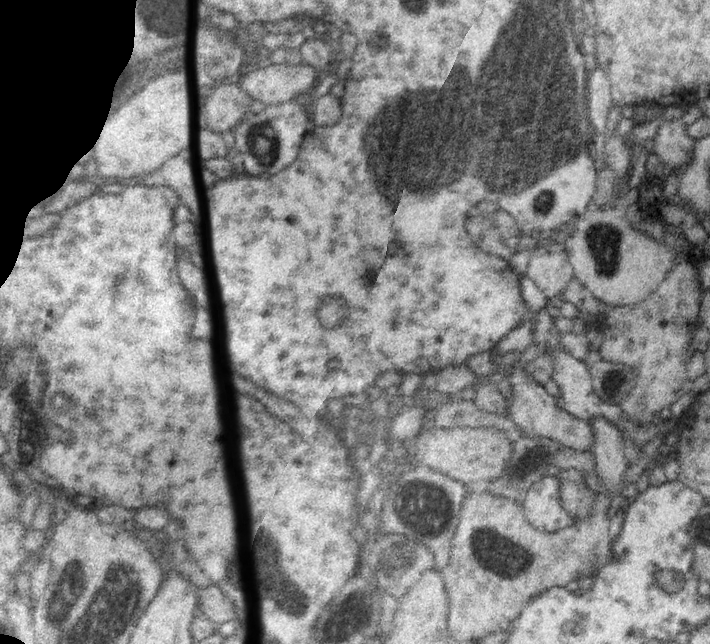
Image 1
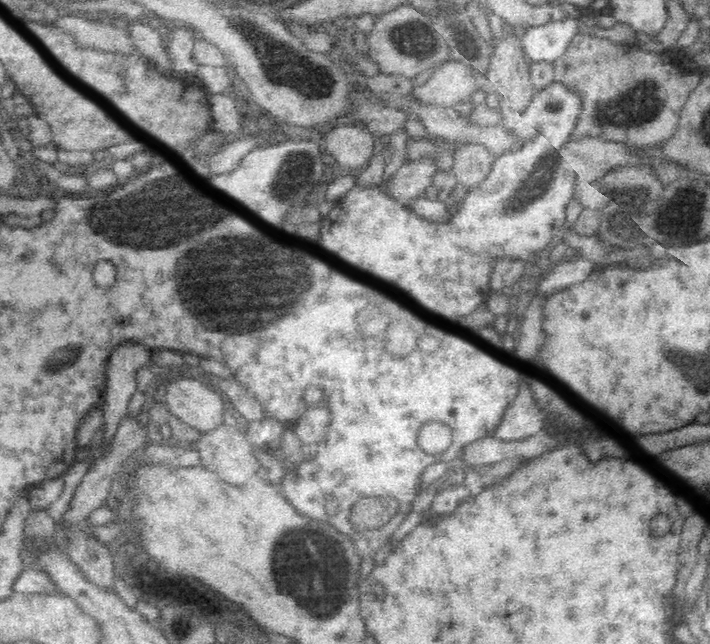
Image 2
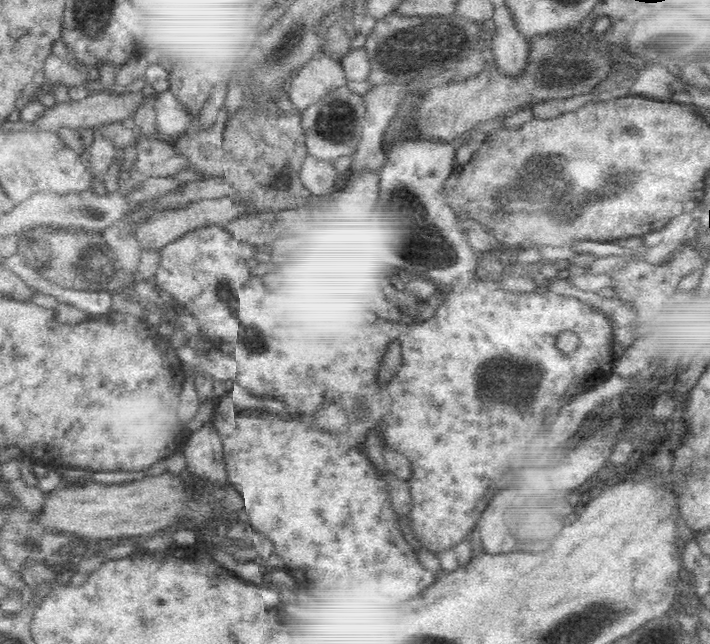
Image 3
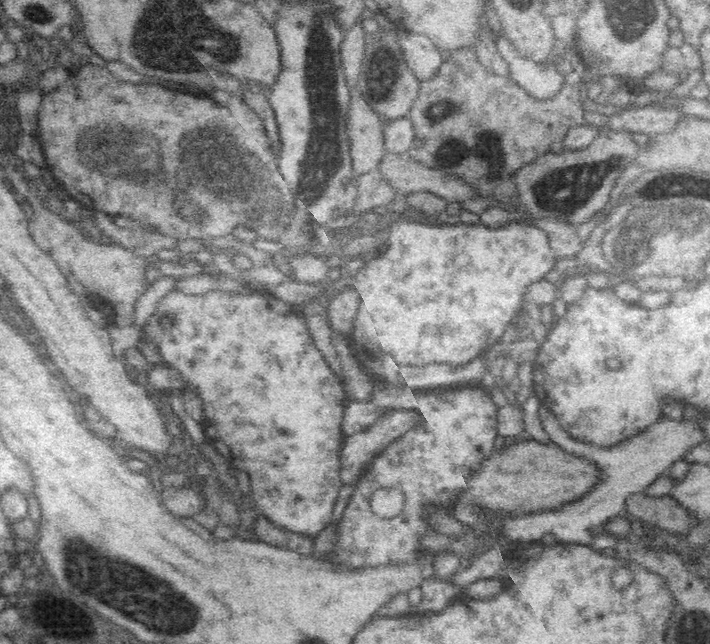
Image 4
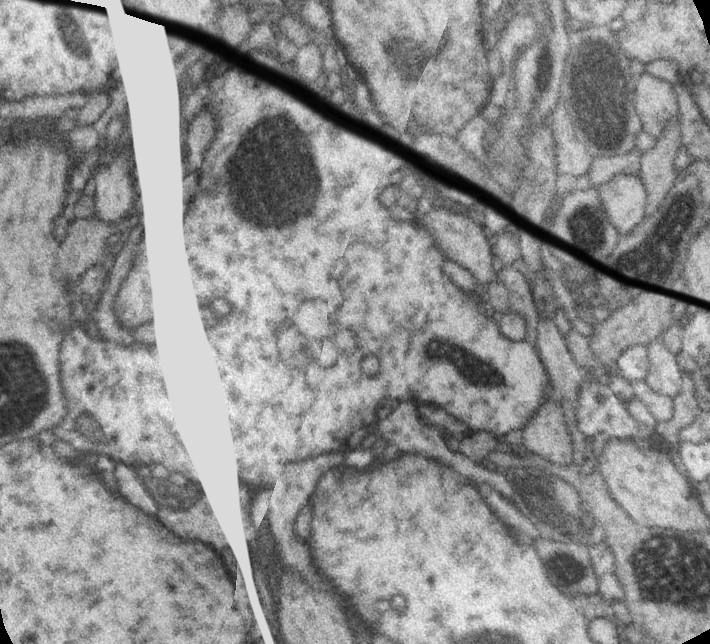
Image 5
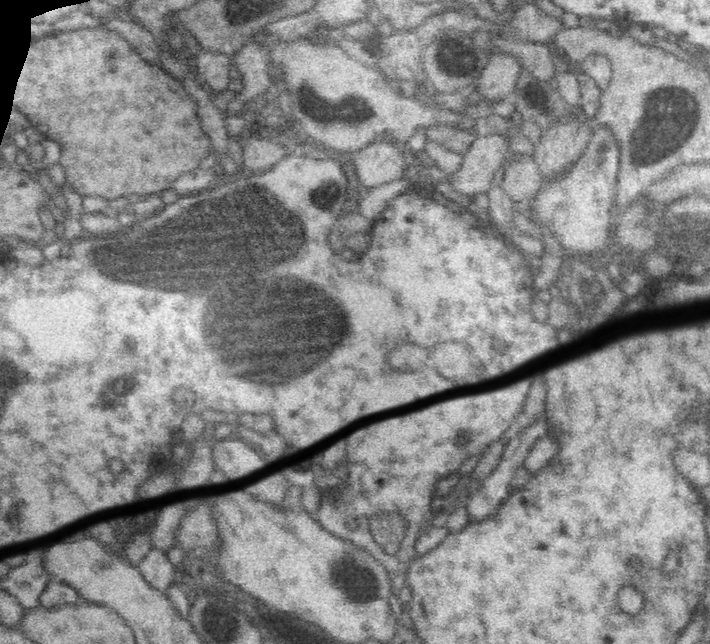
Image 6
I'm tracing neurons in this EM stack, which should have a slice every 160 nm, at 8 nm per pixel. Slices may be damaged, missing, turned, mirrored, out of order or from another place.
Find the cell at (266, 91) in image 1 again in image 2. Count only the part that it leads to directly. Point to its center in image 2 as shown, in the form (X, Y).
(196, 402)

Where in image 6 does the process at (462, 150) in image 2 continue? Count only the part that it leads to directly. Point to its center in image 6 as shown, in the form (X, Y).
(523, 179)

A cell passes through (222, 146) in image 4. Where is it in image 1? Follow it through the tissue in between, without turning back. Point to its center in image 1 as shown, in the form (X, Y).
(666, 47)

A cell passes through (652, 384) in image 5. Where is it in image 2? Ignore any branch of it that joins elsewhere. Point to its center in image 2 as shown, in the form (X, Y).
(505, 6)

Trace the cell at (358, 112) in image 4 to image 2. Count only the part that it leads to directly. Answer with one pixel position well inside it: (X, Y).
(352, 146)

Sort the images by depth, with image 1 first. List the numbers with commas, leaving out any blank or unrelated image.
1, 6, 2, 5, 3, 4

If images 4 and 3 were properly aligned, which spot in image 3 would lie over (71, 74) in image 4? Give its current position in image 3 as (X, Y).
(667, 95)

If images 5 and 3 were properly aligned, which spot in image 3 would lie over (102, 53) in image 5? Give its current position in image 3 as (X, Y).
(677, 440)

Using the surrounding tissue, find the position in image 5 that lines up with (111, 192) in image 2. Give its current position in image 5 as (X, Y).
(293, 65)

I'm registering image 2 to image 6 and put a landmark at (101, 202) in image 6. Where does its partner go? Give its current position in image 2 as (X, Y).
(83, 162)

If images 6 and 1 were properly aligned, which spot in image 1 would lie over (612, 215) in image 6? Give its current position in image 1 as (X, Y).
(444, 479)

